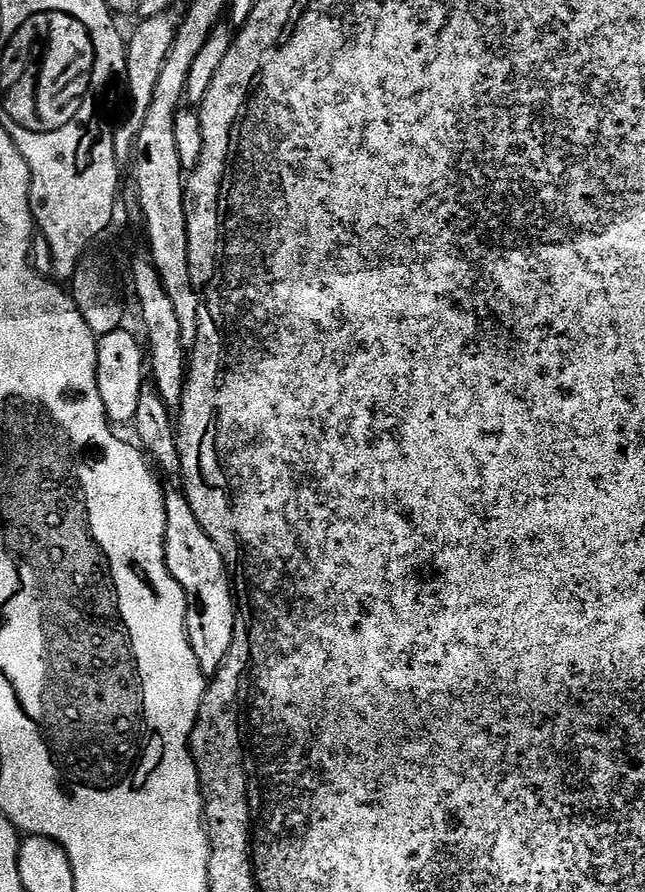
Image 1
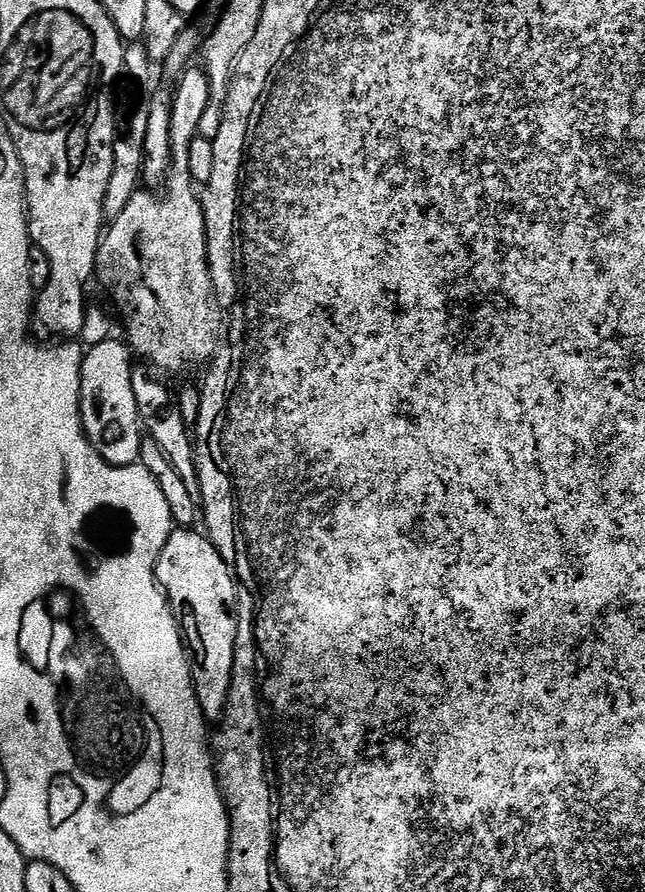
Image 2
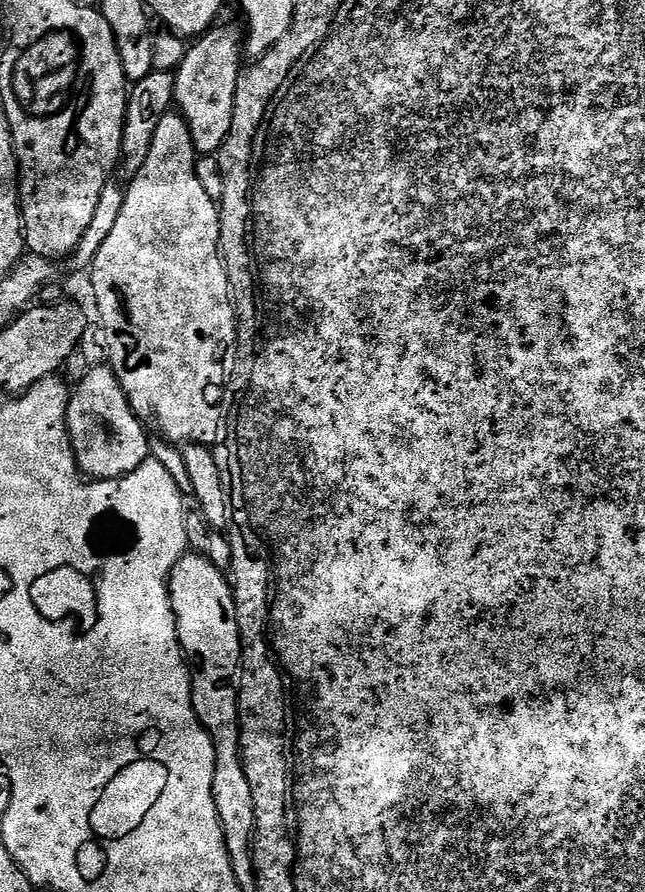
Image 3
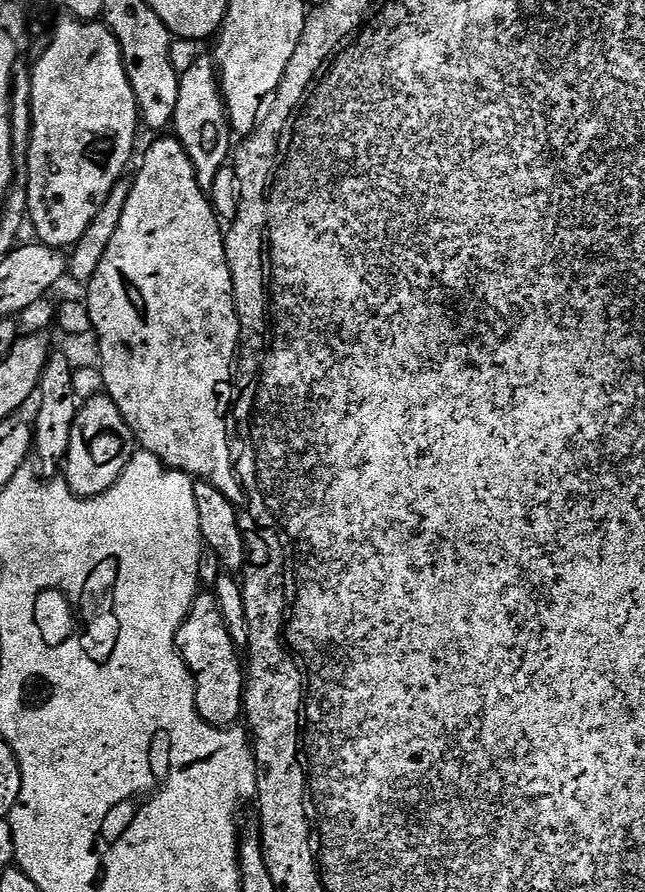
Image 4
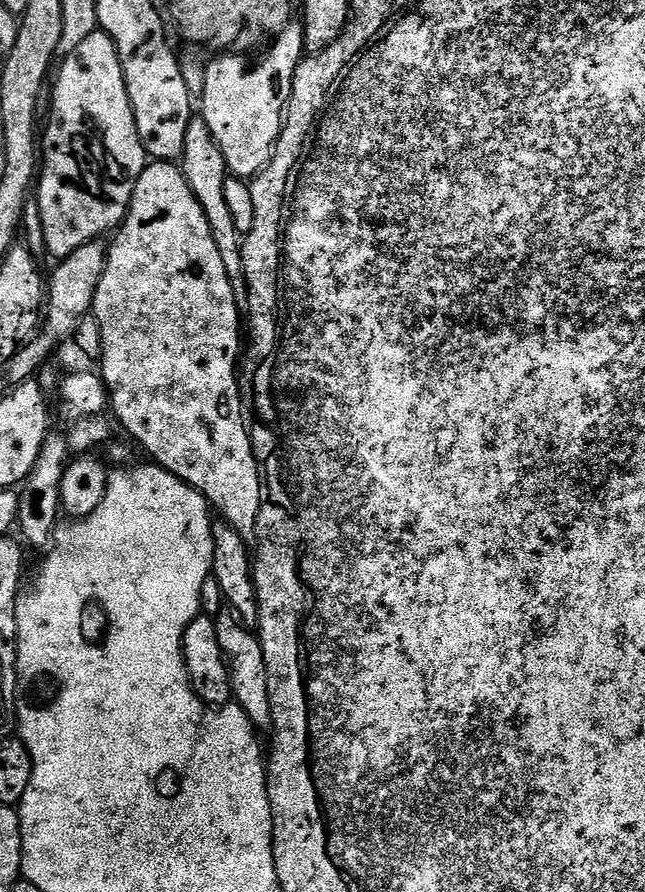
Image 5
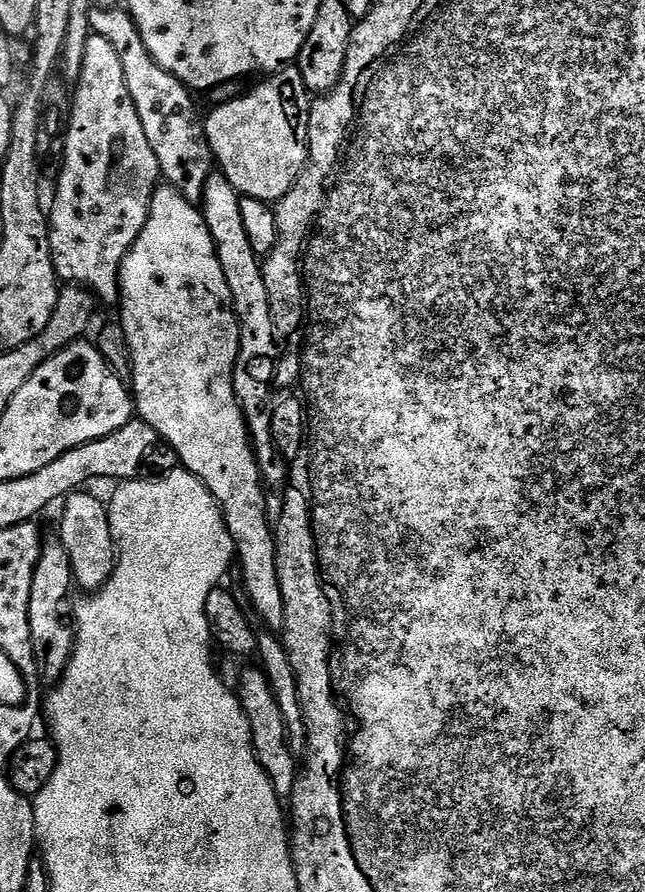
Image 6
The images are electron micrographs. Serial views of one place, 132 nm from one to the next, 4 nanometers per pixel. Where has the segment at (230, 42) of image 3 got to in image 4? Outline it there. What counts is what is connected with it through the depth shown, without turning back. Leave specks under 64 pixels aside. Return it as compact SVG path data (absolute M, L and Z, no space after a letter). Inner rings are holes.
M202 55L199 60L194 62L190 70L186 70L185 73L180 74L178 106L174 110L172 128L174 129L176 139L182 142L186 154L194 166L194 174L198 178L201 188L208 190L217 177L218 172L222 170L224 165L229 163L230 157L234 152L234 143L232 144L234 133L232 125L228 122L228 111L224 108L224 95L220 92L218 69L211 55Z

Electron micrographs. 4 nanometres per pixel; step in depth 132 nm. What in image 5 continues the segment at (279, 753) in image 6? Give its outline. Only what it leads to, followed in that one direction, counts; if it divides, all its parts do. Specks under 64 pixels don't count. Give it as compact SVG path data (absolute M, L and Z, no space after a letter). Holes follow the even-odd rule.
M225 606L215 616L218 646L222 646L224 661L228 663L232 700L250 718L258 730L272 727L272 707L270 706L270 678L266 670L266 658L260 645L260 637L253 629L244 625L244 621Z

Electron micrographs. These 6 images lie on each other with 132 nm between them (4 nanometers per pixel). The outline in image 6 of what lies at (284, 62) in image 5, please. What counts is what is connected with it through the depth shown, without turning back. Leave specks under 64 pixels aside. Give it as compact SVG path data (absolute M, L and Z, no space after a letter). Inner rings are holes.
M285 66L279 72L261 79L257 88L249 90L237 100L220 104L204 120L204 133L219 171L236 187L241 197L279 202L296 184L296 179L308 162L308 110L310 93L296 66Z

